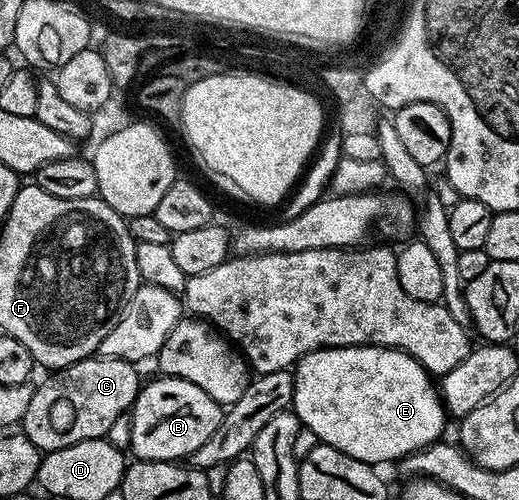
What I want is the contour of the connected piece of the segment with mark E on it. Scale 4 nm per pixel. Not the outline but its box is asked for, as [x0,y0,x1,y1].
[292,346,448,464]

